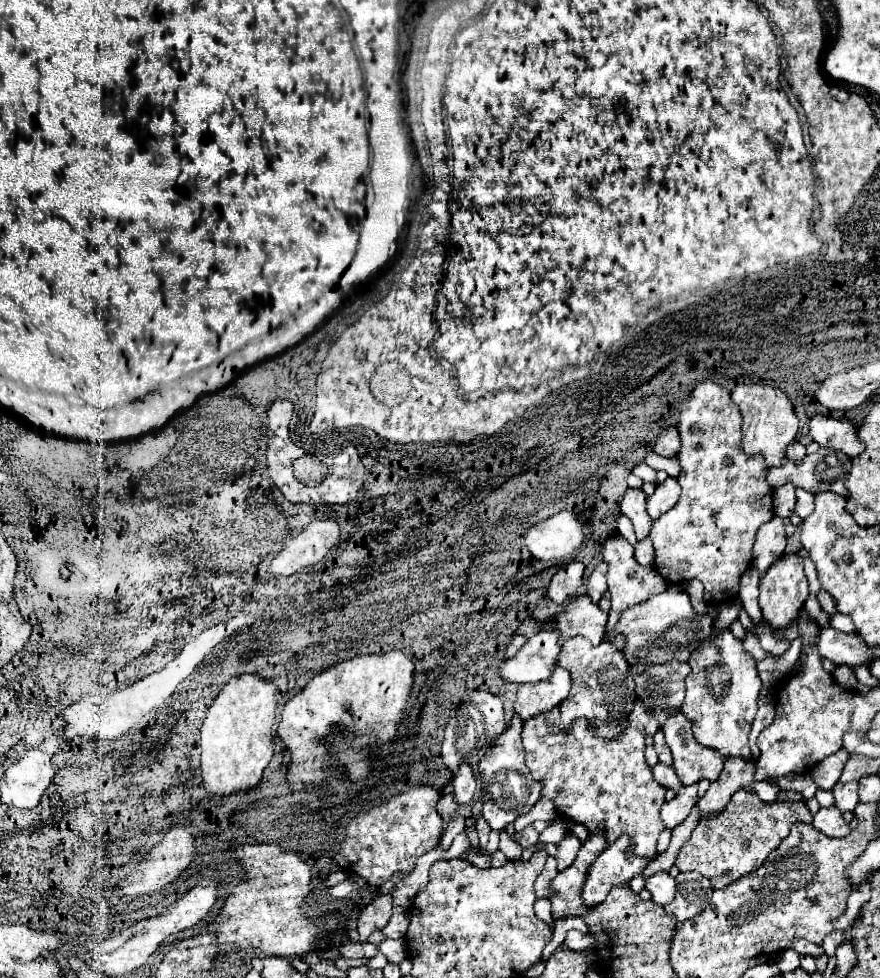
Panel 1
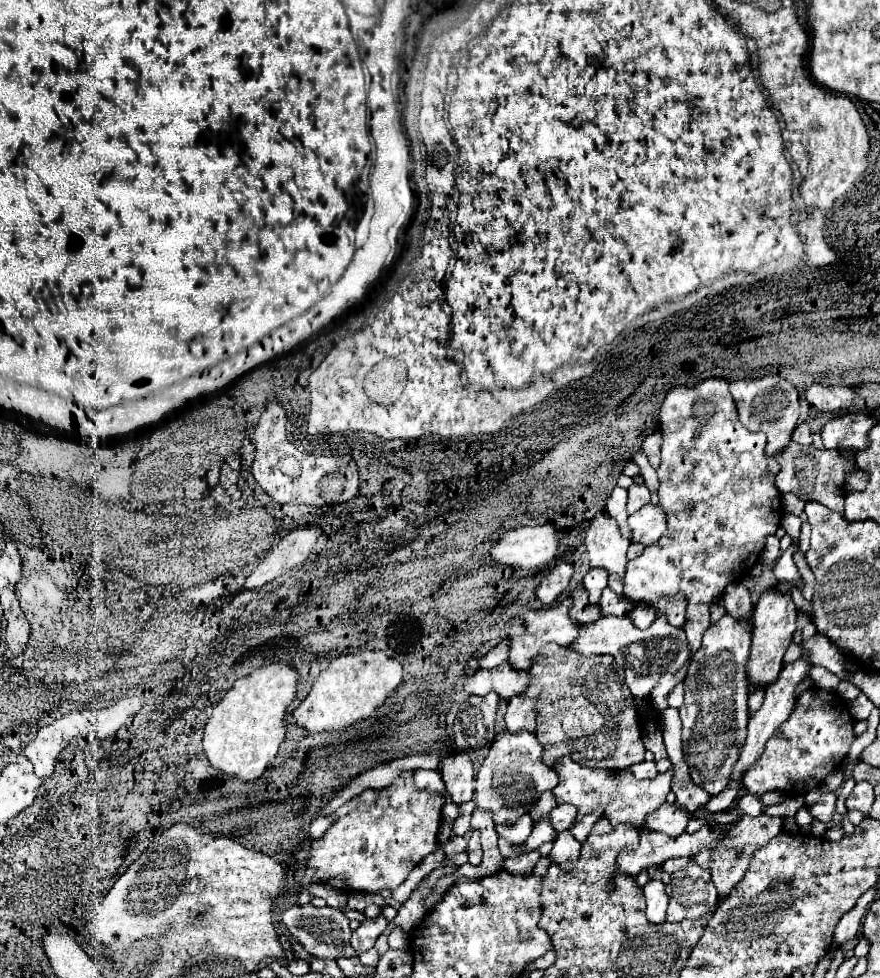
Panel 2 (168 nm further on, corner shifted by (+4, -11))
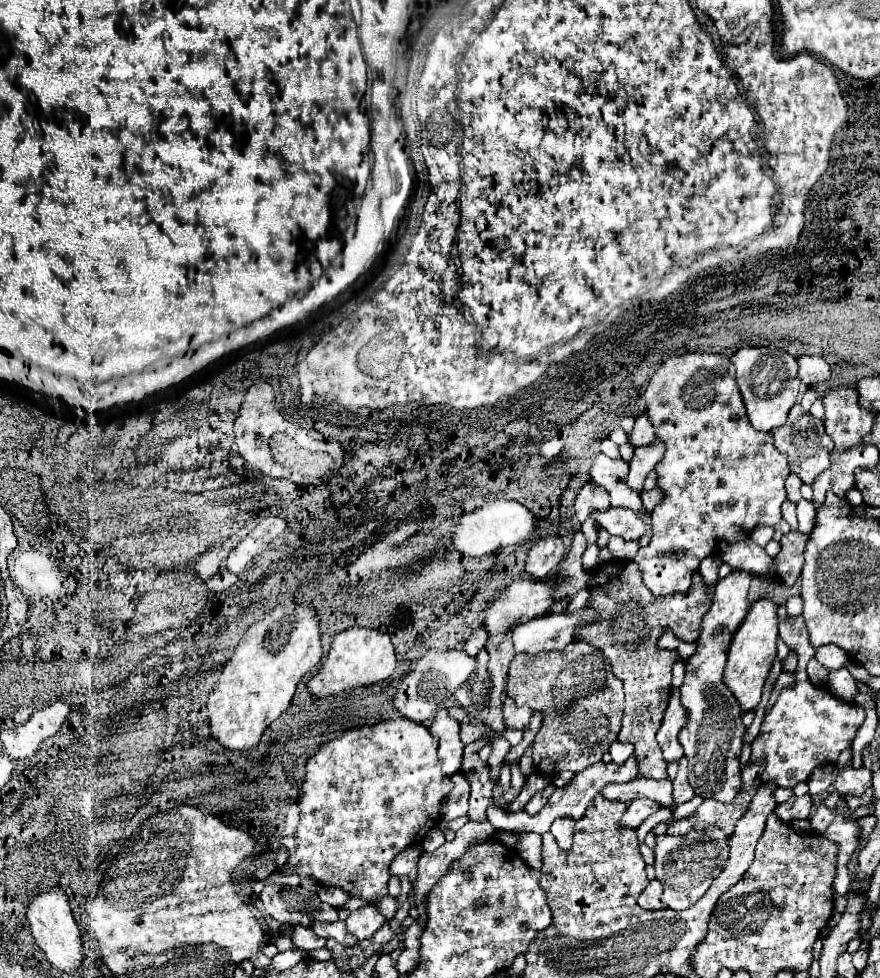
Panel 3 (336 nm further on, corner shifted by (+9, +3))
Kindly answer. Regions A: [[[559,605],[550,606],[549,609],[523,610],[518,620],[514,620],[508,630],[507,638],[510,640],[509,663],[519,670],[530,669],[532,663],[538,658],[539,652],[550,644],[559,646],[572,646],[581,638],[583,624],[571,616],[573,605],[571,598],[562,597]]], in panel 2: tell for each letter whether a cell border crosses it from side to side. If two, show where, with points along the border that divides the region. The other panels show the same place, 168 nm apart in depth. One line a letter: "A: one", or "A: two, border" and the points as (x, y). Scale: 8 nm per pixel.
A: one

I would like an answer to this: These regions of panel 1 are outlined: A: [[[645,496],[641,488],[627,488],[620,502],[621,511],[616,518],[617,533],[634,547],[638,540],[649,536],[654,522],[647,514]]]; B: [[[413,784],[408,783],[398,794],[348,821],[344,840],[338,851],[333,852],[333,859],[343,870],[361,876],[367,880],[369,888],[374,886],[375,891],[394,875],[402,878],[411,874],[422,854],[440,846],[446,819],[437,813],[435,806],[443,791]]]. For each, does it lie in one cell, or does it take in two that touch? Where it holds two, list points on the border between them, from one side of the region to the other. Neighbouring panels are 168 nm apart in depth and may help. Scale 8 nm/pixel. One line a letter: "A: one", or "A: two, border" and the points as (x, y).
A: two, border (621, 510), (630, 520), (635, 536), (638, 539)
B: one

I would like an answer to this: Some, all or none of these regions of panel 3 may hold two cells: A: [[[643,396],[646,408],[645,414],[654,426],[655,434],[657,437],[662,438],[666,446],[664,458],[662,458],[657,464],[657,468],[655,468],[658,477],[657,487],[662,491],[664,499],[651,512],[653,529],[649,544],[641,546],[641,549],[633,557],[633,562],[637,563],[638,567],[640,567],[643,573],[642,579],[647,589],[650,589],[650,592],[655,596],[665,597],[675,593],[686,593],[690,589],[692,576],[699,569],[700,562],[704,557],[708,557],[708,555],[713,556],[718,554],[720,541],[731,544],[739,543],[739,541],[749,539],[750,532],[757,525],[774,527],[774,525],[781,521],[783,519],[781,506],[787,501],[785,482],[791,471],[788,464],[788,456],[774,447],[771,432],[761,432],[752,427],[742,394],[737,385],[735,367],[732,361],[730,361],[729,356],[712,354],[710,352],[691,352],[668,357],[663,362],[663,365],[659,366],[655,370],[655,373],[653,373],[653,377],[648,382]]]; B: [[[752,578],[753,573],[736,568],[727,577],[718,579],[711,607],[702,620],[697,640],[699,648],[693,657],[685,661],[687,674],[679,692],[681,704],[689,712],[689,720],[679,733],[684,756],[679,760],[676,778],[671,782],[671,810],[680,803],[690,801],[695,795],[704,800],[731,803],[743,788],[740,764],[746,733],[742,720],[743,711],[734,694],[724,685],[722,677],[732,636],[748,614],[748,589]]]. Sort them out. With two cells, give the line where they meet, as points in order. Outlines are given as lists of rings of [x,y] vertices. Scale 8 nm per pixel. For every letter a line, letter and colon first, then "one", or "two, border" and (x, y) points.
A: one
B: two, border (685, 755), (687, 778), (695, 794)

